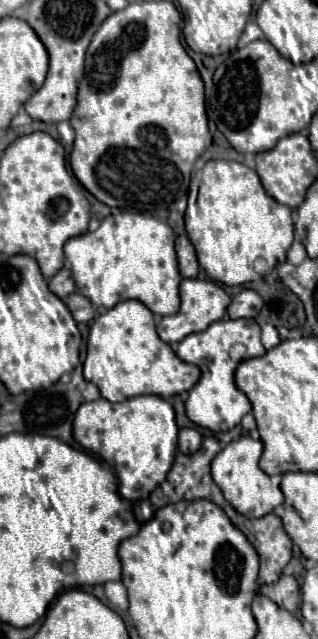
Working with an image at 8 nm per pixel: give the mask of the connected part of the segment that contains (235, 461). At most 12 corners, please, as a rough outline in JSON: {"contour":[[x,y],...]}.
{"contour":[[262,441],[228,443],[212,479],[238,513],[264,517],[284,503],[258,467]]}

